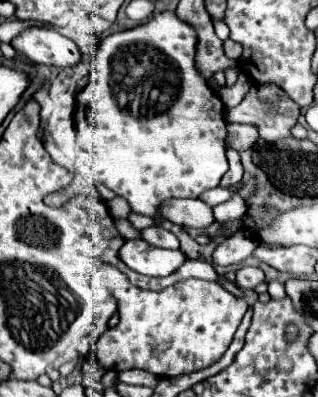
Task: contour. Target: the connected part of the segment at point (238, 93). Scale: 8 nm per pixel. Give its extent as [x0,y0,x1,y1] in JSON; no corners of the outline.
[219,73,251,107]

